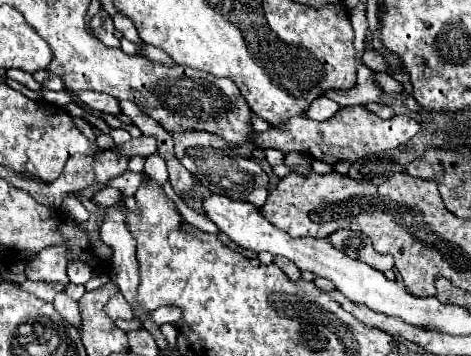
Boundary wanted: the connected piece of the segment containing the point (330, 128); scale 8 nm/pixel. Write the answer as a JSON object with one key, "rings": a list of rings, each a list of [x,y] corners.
{"rings":[[[343,107],[337,117],[331,117],[327,121],[313,121],[309,117],[295,117],[285,127],[269,127],[265,133],[253,133],[251,141],[259,145],[261,149],[279,149],[283,153],[303,153],[311,155],[313,159],[319,159],[323,163],[335,165],[337,161],[357,161],[359,157],[373,155],[385,149],[393,149],[401,143],[407,143],[413,135],[423,131],[423,123],[407,117],[407,115],[395,115],[391,119],[379,119],[377,115],[369,113],[365,107]]]}

